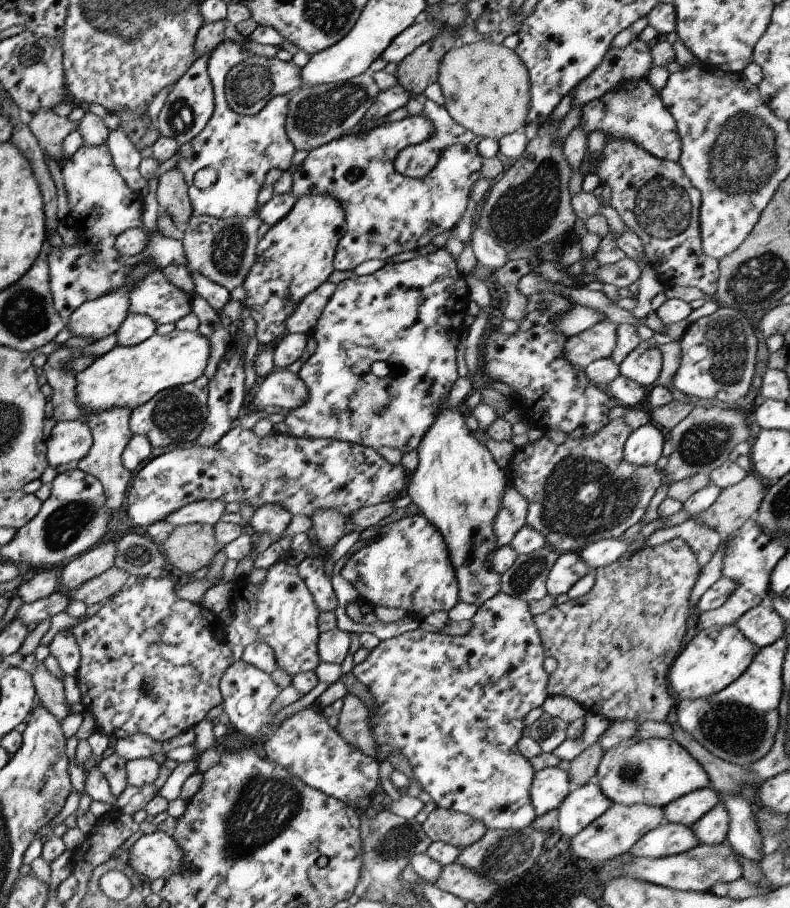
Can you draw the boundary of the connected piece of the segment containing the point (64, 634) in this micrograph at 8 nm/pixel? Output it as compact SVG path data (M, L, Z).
M67 629L58 631L48 644L48 649L61 672L74 676L79 666L80 654L73 635Z

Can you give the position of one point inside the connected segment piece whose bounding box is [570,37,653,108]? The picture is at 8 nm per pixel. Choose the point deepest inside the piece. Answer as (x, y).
(632, 62)

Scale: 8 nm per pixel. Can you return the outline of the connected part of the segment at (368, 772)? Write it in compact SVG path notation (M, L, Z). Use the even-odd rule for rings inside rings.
M307 706L285 719L271 732L263 743L266 758L277 767L284 768L311 788L353 806L355 800L369 797L378 781L378 763L375 758L364 755L359 749L346 743L337 731L329 727L319 712Z

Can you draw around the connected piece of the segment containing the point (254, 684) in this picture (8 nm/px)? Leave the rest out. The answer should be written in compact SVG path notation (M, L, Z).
M239 659L233 661L224 670L218 682L218 689L223 699L220 702L222 711L227 714L229 724L237 732L249 736L253 742L258 741L261 735L267 733L272 717L275 715L269 712L269 704L279 692L270 674Z

